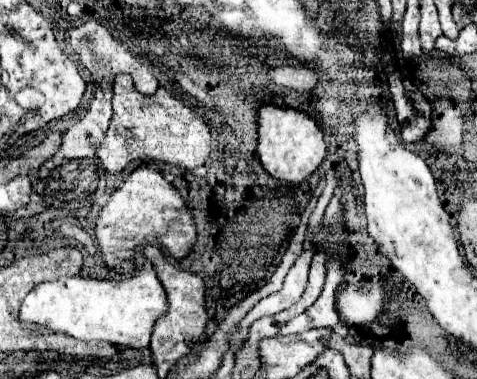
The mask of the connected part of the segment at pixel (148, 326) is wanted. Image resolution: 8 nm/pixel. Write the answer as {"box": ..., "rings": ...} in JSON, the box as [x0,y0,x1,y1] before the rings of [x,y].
{"box":[20,261,166,349],"rings":[[[146,261],[144,267],[136,269],[132,277],[118,281],[62,277],[52,283],[42,283],[26,295],[20,307],[22,321],[44,325],[52,331],[60,331],[82,341],[102,339],[132,349],[146,349],[150,345],[154,323],[164,313],[166,293],[150,261]]]}

